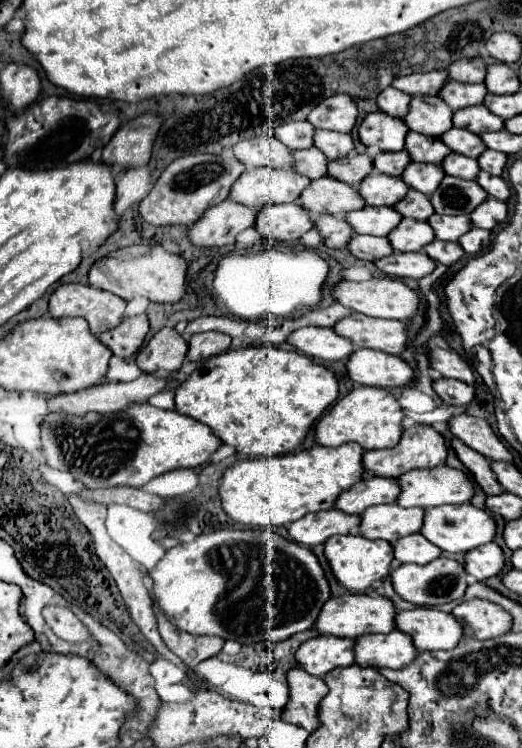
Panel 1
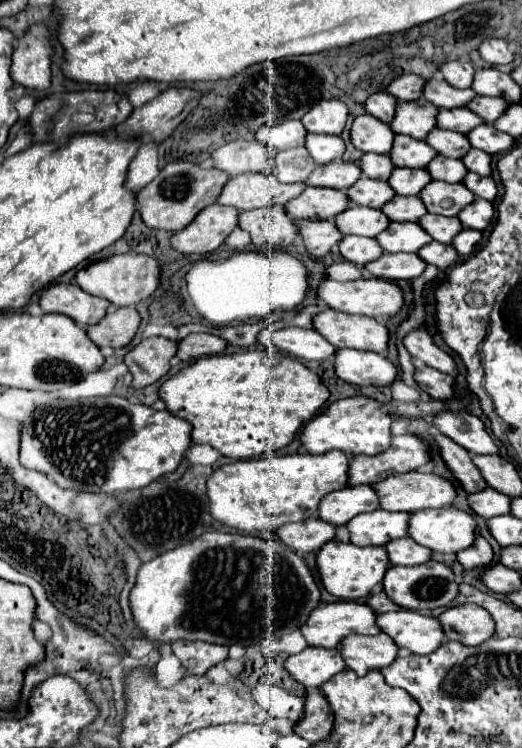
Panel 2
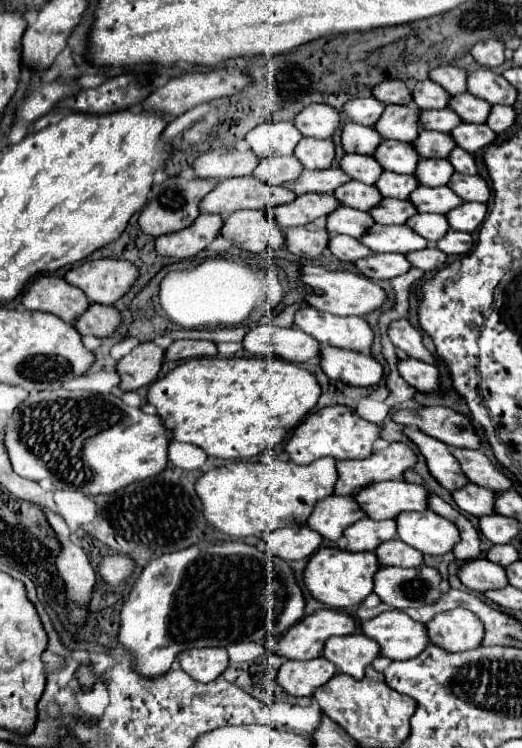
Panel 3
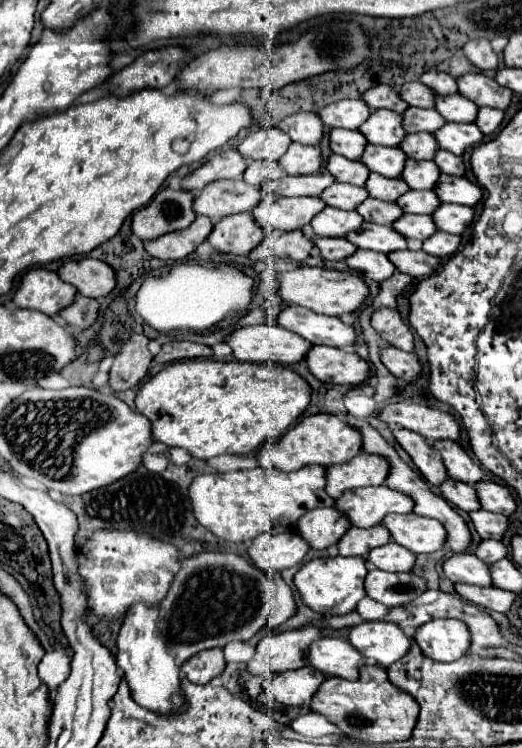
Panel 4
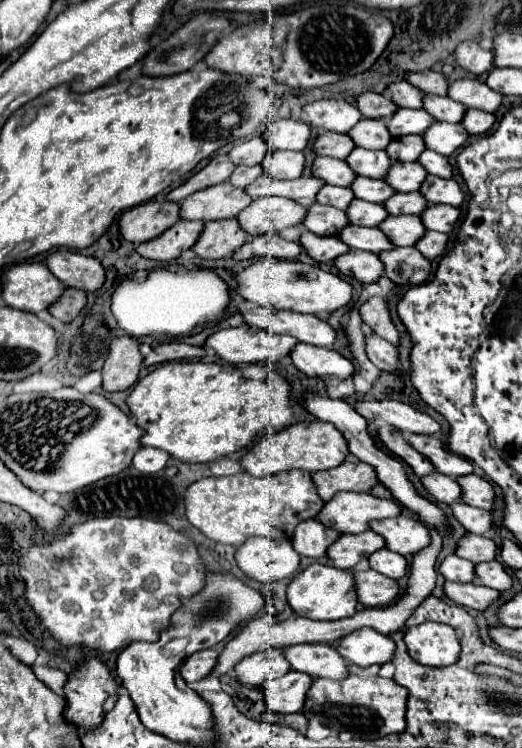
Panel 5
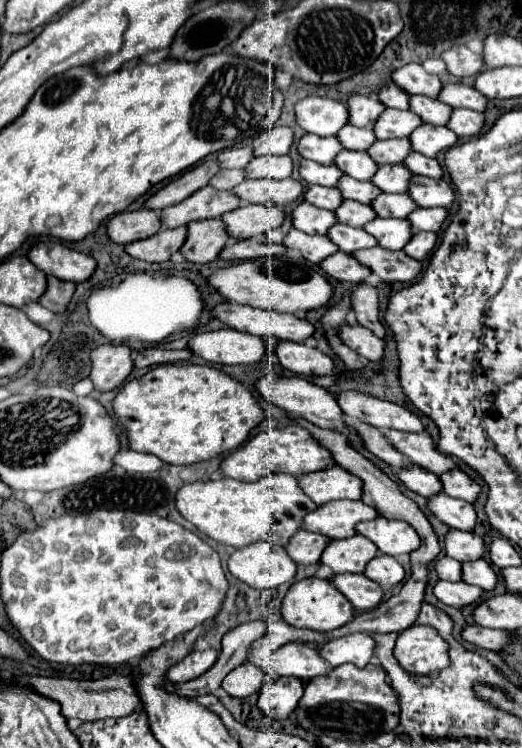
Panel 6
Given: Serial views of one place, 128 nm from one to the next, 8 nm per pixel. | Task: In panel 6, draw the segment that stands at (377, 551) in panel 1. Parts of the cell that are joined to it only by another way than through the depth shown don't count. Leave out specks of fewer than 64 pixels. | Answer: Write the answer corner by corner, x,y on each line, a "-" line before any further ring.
306,578
294,582
284,596
280,612
286,624
294,628
308,628
314,632
332,632
344,626
346,622
350,622
354,616
352,604
348,604
348,600
344,600
344,596
340,596
340,592
336,592
332,584
328,584
328,580
320,580
320,578

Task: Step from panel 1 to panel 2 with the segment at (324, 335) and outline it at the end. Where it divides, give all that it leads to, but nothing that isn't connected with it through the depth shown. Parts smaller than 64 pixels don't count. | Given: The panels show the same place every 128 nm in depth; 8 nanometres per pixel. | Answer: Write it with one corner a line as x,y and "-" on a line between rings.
266,328
260,332
260,342
264,346
276,346
278,350
300,360
328,360
336,352
316,330
304,328
284,328
276,332

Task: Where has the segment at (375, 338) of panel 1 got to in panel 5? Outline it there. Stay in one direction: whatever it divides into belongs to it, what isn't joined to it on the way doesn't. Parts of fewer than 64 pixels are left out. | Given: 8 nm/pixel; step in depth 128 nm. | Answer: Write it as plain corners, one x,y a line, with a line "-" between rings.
258,306
242,312
242,318
248,326
266,328
272,334
288,334
304,344
330,348
336,342
336,332
332,326
312,314
296,314

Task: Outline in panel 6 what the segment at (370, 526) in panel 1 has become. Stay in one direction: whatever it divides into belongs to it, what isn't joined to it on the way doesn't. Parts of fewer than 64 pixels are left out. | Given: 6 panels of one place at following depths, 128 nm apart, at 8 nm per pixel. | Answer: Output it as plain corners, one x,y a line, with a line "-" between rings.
356,534
346,540
330,540
326,550
322,552
320,562
330,566
334,574
362,574
364,566
378,554
378,548
366,540
364,536

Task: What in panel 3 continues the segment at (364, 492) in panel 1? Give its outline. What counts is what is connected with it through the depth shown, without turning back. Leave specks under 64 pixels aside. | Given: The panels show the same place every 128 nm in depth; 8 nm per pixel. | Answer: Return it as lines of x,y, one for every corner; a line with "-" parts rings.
328,496
320,500
306,522
308,528
318,532
322,538
336,542
350,524
364,518
364,512
360,512
354,502
352,496

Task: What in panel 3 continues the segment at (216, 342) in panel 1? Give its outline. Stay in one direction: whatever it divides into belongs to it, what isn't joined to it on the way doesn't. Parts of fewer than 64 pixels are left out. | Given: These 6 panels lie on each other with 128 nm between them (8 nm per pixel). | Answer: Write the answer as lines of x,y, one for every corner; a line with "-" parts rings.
174,340
166,352
164,360
186,360
186,358
198,358
198,356
216,356
216,344
212,342
200,342
200,340

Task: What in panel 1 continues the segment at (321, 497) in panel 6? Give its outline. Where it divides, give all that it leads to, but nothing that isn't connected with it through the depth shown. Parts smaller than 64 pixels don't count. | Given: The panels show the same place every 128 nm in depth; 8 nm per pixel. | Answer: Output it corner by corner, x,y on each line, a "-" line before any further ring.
416,424
412,426
410,430
406,430
400,438
400,444
396,448
390,448
390,450
368,450
364,452
362,456
362,466
366,472
374,474
374,476
386,476
386,478
394,478
394,476
400,476
408,470
414,470
414,468
434,468
438,464
444,464
446,460
446,444
444,444
444,438
432,430
430,426
422,426
422,424

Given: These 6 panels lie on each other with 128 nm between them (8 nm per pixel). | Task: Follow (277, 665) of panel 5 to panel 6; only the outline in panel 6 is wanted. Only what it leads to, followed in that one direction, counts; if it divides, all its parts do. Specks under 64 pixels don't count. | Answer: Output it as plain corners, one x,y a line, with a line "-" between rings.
240,664
222,680
222,688
232,698
246,698
258,692
260,686
262,686
262,674
258,668
252,668
250,664

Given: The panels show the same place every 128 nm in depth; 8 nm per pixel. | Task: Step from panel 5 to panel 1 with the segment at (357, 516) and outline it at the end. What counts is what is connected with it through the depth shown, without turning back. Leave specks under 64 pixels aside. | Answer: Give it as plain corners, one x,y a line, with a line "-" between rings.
446,464
434,466
434,468
422,468
422,470
410,470
396,478
400,484
400,494
396,504
402,508
430,508
430,506
444,506
444,504
464,504
470,502
474,496
474,486
468,480
468,476
462,470
450,468

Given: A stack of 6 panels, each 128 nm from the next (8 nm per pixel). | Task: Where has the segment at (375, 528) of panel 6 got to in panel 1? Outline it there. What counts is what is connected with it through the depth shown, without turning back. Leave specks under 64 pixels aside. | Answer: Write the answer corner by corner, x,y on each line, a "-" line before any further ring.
456,504
456,506
436,506
424,510
424,524
420,534
438,546
444,552
468,552
484,542
492,542
496,532
496,524
486,510
478,510
472,504

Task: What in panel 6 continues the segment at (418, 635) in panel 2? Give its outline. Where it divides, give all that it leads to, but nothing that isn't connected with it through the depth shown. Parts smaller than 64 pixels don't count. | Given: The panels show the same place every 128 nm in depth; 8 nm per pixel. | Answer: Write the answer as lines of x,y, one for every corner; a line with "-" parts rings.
350,634
350,636
340,636
340,638
328,640
320,648
320,656
326,660
326,664
330,668
342,666
346,662
362,668
370,662
374,646
376,644
370,638
370,634

